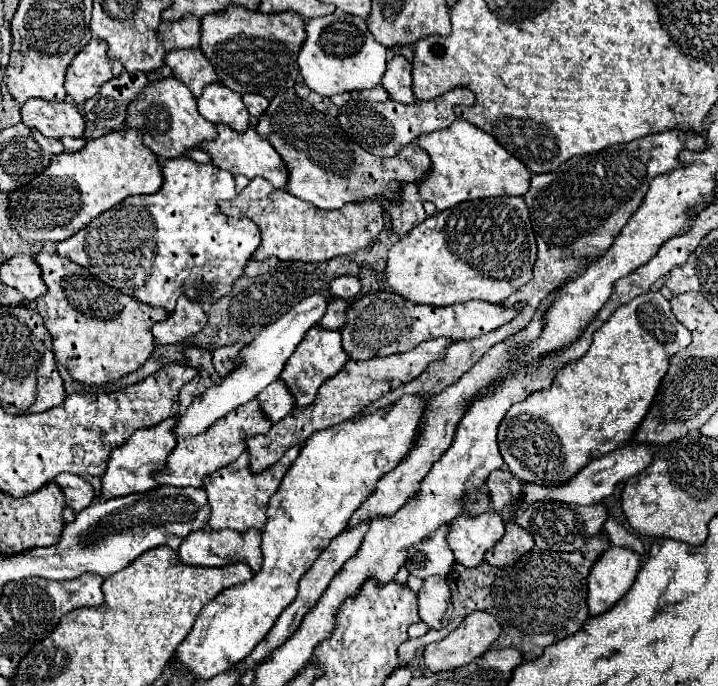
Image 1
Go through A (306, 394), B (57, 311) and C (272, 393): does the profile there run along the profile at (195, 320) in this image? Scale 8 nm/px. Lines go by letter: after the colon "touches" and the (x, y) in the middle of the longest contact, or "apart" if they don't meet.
A: apart
B: touches (153, 325)
C: apart

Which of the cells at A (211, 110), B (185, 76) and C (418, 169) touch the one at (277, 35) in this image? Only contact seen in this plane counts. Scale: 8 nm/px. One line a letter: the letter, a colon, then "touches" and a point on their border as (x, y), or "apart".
A: touches (230, 89)
B: touches (210, 63)
C: touches (281, 92)

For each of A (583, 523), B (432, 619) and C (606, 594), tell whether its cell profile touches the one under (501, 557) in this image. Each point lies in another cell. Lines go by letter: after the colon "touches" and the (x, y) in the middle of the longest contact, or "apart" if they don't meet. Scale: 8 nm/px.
A: touches (527, 532)
B: apart
C: apart

